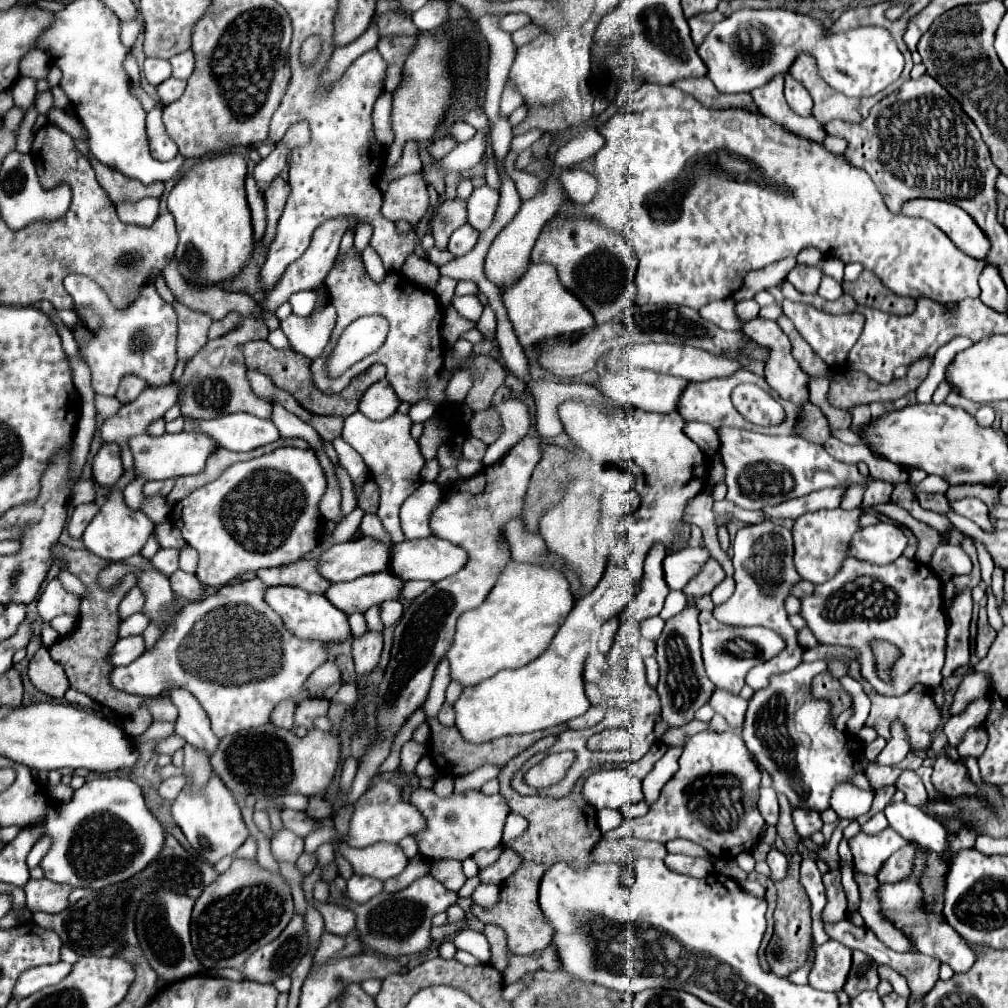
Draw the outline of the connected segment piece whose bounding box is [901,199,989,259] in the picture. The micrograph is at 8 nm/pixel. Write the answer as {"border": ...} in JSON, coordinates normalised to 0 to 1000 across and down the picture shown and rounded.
{"border":[[[902,197],[894,207],[900,215],[914,215],[932,225],[955,251],[975,257],[981,249],[981,239],[967,219],[949,203],[932,197]]]}

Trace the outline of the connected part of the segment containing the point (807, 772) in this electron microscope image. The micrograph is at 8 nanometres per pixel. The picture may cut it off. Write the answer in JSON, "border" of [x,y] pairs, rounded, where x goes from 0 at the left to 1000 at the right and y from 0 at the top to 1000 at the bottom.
{"border":[[[818,656],[793,658],[785,668],[765,672],[761,684],[755,684],[745,691],[741,717],[735,727],[743,747],[767,771],[767,783],[777,785],[791,803],[818,805],[826,779],[838,773],[844,773],[856,783],[866,783],[858,769],[846,765],[846,751],[854,741],[850,731],[830,727],[822,713],[822,697],[811,695],[803,688],[805,674],[818,664]]]}

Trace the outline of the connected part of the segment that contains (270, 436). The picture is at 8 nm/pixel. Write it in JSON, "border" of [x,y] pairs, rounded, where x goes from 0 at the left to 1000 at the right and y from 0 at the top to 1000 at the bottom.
{"border":[[[247,410],[221,412],[209,418],[195,418],[203,432],[209,432],[227,447],[249,447],[277,436],[277,428],[269,416],[259,416]]]}

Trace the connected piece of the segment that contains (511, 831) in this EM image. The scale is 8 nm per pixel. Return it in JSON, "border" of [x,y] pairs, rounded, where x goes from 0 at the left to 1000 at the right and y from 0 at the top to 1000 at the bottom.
{"border":[[[505,807],[505,809],[503,809],[503,814],[501,814],[501,820],[499,820],[497,838],[503,840],[503,836],[511,834],[521,822],[523,822],[523,813],[517,811],[515,807]]]}

